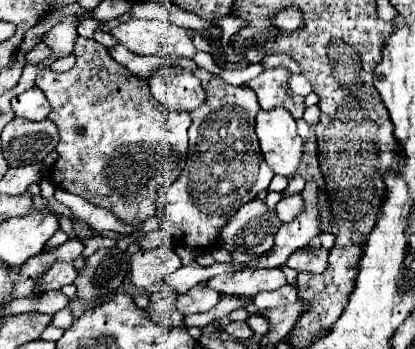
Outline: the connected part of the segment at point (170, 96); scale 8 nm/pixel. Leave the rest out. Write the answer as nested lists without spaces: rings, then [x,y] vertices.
[[[160,67],[150,79],[150,93],[166,107],[192,111],[206,101],[202,83],[182,67]]]

